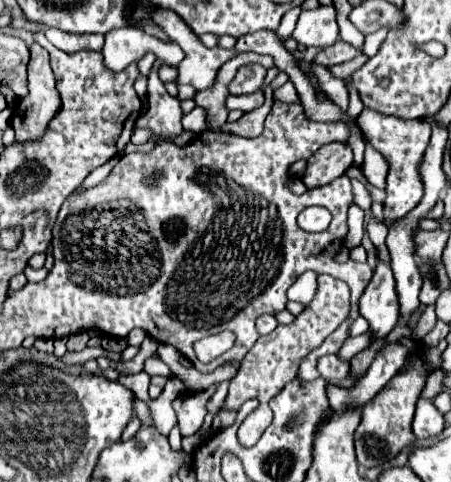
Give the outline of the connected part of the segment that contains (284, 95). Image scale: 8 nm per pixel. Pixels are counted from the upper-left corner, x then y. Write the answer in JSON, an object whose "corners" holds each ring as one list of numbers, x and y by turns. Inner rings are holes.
{"corners":[[288,81,288,83,284,83,282,87,278,87,278,89,274,91,274,97,280,99,280,101,298,101,298,93,296,93,296,89,294,89,294,83]]}

